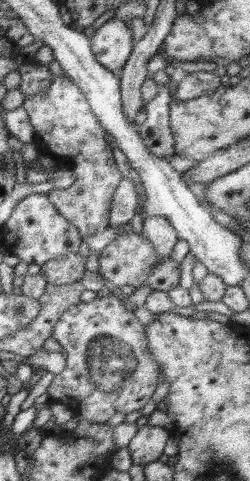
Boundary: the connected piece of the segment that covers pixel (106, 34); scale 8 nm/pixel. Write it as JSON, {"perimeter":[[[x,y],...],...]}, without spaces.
{"perimeter":[[[109,19],[95,32],[90,32],[90,45],[96,59],[111,72],[119,74],[134,45],[129,24]]]}

